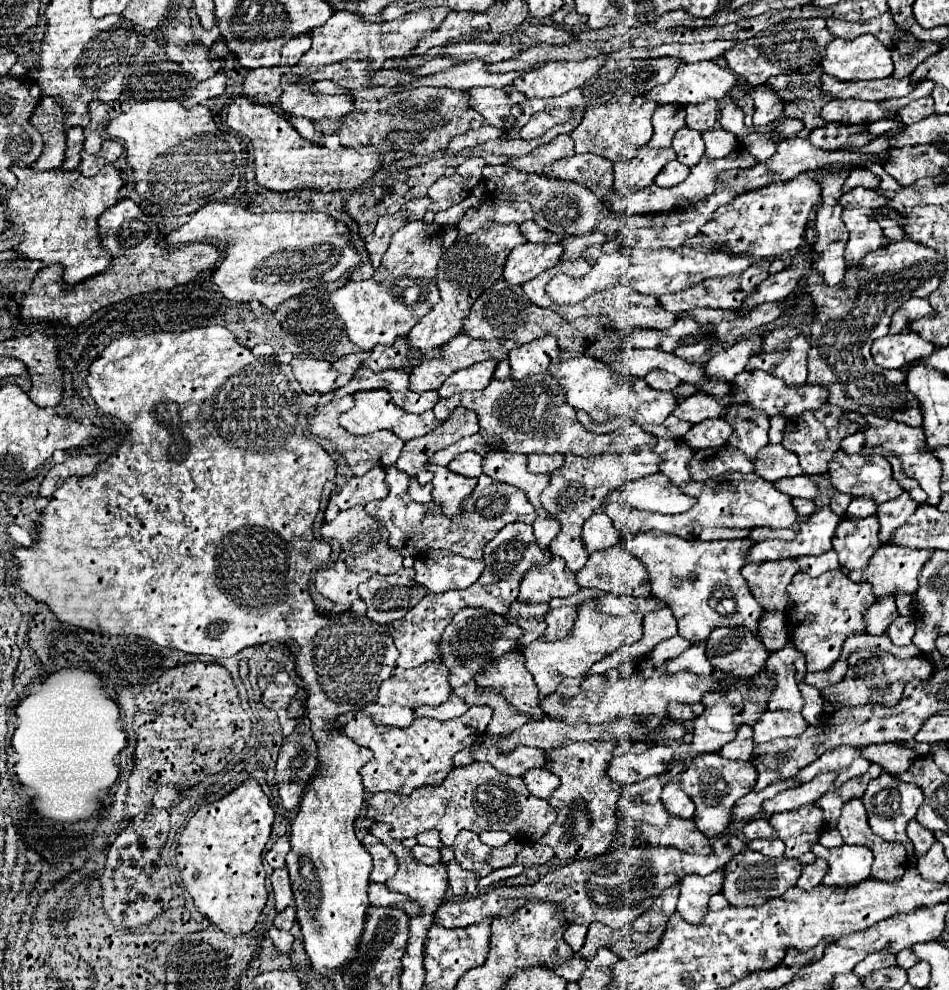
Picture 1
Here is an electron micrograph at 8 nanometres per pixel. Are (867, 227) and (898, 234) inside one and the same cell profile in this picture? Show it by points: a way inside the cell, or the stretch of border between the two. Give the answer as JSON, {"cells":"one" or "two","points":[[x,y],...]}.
{"cells":"two","points":[[869,212],[869,214],[875,220],[879,221],[880,227],[883,229],[883,236],[885,236],[885,238],[888,240],[888,244]]}

